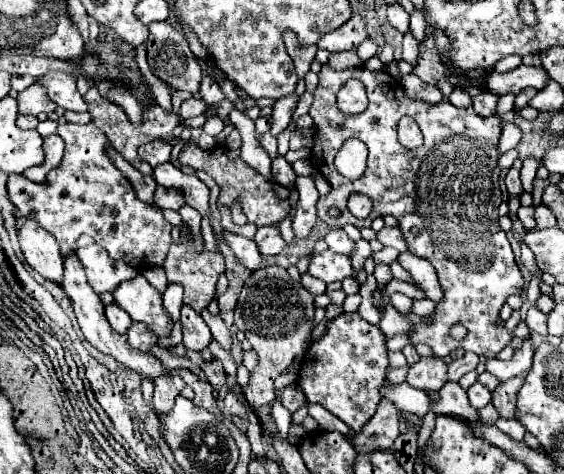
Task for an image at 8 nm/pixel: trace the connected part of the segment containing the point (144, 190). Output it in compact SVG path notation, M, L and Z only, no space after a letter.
M107 144L105 152L107 152L107 156L113 160L113 164L123 172L123 176L133 184L139 200L143 200L143 202L147 202L147 204L153 204L151 196L153 196L153 192L155 192L155 188L157 188L155 180L153 180L151 176L141 174L141 172L135 170L131 164L127 164L127 160L123 160L123 156L121 156L111 144Z

